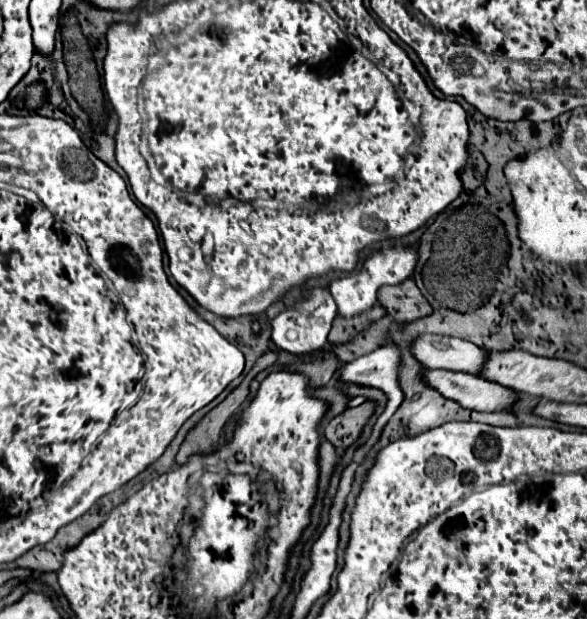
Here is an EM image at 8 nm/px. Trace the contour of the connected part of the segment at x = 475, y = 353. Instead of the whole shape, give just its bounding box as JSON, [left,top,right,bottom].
[411,334,485,374]

